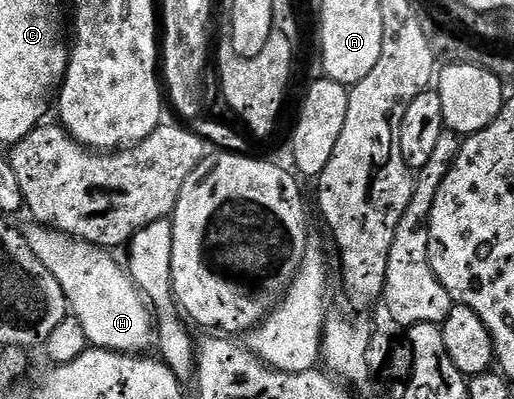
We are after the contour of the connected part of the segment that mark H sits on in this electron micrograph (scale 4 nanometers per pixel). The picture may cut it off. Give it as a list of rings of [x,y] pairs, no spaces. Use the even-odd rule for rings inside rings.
[[[34,220],[26,221],[18,225],[18,230],[37,260],[55,276],[60,284],[66,296],[68,309],[72,317],[75,317],[84,329],[88,345],[100,350],[117,351],[121,354],[144,353],[146,351],[144,349],[153,342],[153,316],[142,294],[120,261],[118,264],[110,255],[112,253],[104,247],[95,246],[91,242],[81,241],[59,231],[50,231],[46,226]]]

